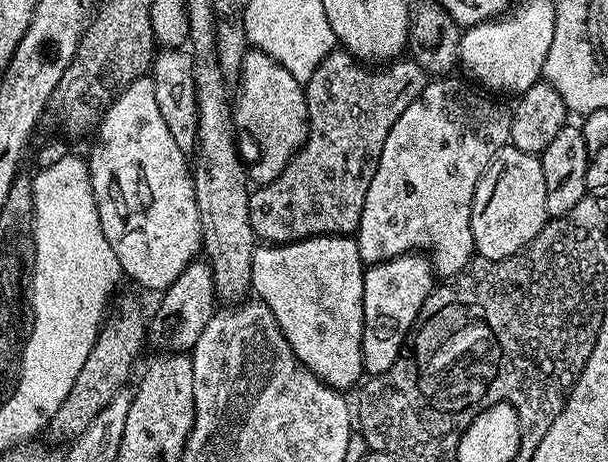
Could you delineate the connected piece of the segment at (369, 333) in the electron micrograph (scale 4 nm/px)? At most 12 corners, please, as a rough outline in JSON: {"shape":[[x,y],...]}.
{"shape":[[422,253],[365,268],[362,369],[392,369],[435,286]]}

